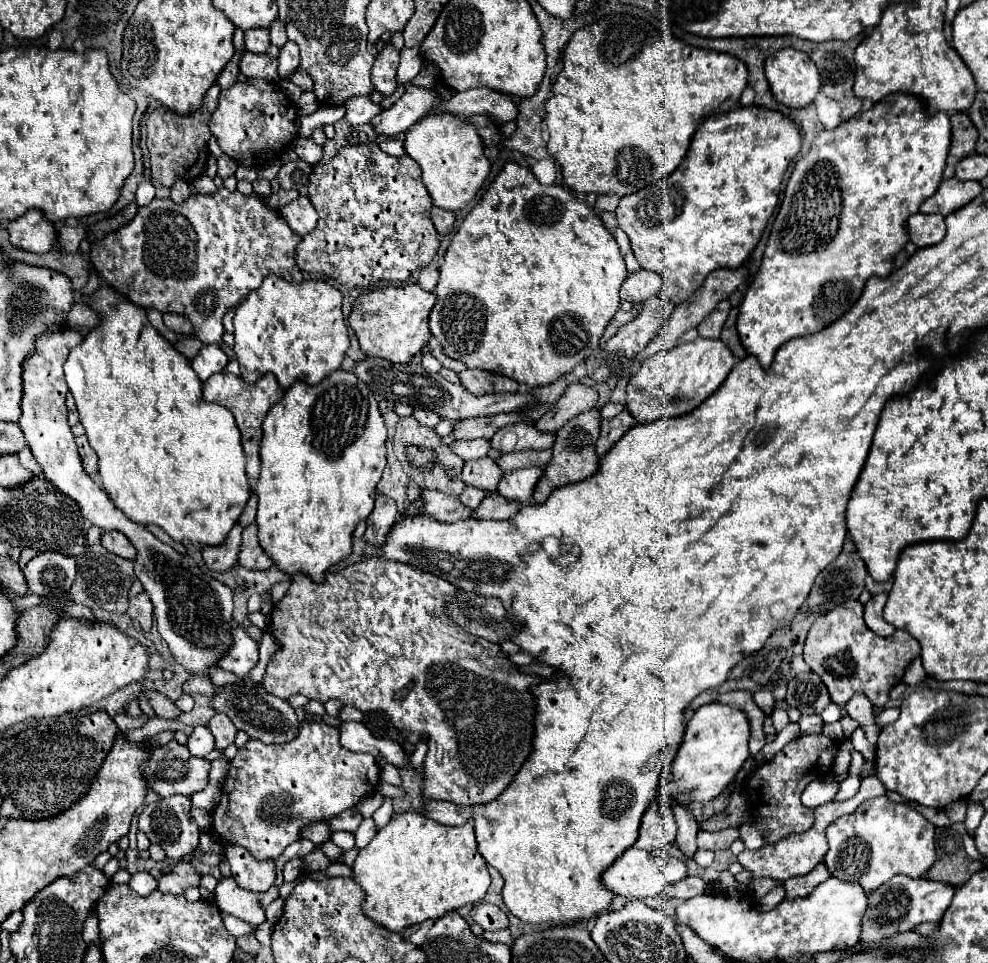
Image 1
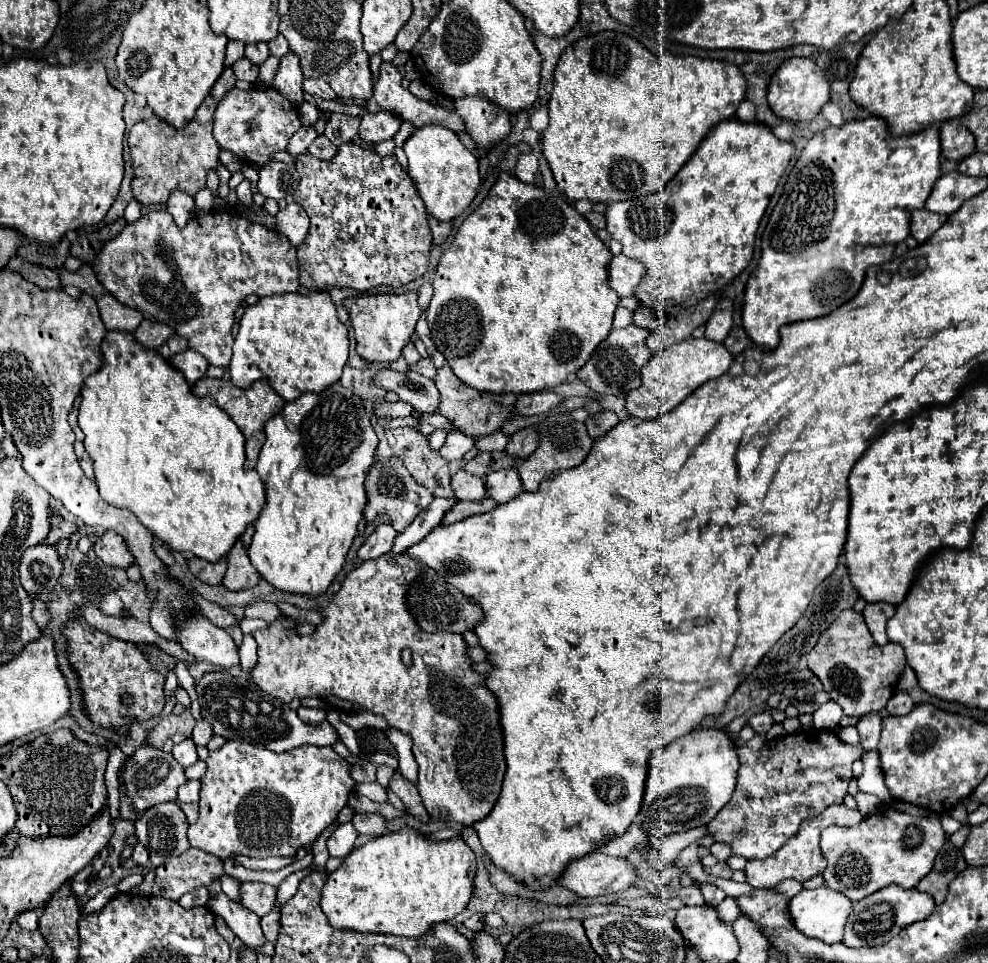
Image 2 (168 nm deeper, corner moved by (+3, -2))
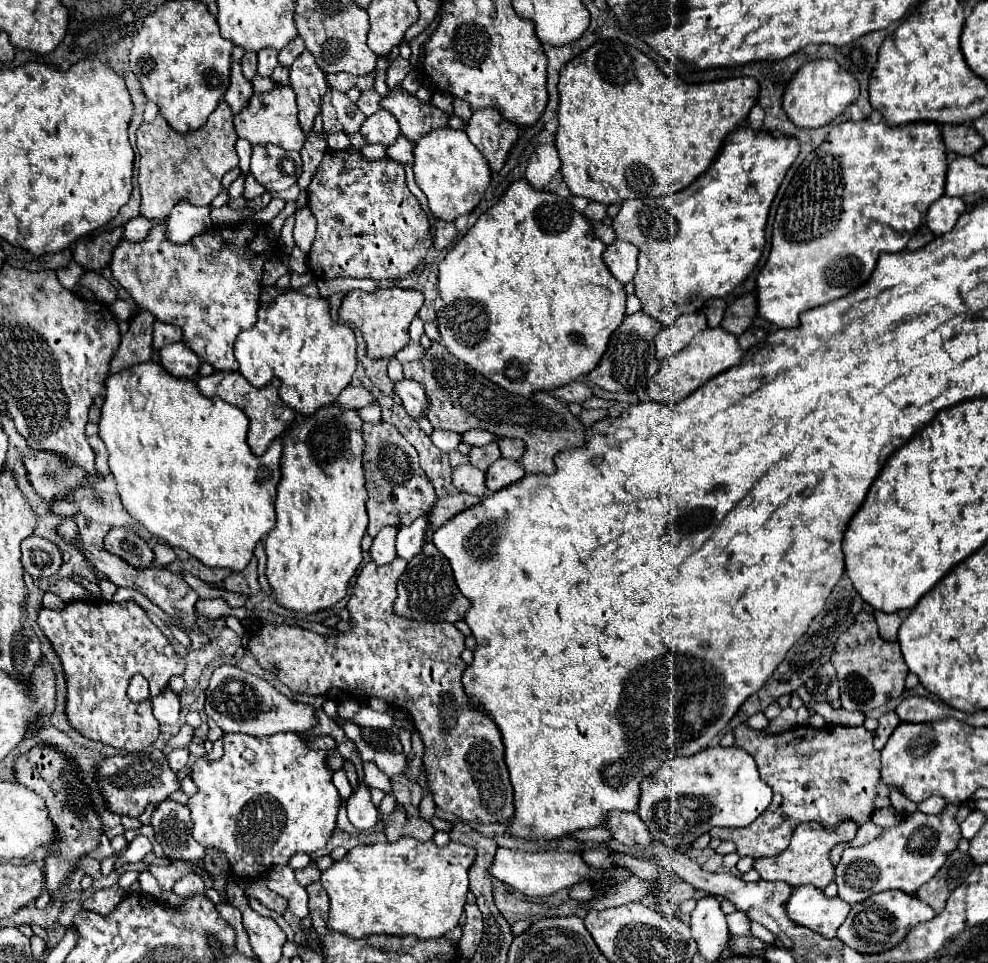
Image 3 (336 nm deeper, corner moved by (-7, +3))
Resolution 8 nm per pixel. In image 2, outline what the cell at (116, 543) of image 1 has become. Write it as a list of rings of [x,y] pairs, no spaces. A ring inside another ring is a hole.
[[[105,531],[93,545],[97,557],[111,567],[121,567],[127,569],[133,563],[133,555],[127,551],[125,541],[113,533],[113,531]]]

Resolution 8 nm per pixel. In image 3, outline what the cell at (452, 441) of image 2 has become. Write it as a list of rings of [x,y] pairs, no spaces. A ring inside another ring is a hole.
[[[433,430],[431,442],[445,452],[451,452],[459,446],[459,434],[457,432],[447,432],[447,430]]]

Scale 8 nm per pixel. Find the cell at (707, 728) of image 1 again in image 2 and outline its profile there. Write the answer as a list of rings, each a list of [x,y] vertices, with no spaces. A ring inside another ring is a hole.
[[[723,727],[691,731],[675,743],[655,751],[653,759],[649,761],[645,797],[637,821],[649,835],[659,839],[671,833],[707,825],[731,799],[737,783],[737,769],[739,759],[735,741]]]

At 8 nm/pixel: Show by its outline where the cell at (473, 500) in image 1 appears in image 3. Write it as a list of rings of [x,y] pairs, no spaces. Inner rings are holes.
[[[427,516],[417,518],[407,528],[399,528],[397,534],[397,556],[403,560],[411,560],[415,554],[419,554],[427,534]]]

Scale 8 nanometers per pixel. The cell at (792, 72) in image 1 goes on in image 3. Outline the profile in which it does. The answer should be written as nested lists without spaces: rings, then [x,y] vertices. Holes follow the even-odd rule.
[[[835,60],[807,62],[787,84],[783,94],[783,110],[789,120],[799,128],[819,128],[841,116],[859,98],[859,82]]]

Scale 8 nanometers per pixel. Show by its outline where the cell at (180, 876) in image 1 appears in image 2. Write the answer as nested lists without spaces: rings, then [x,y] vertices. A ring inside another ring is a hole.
[[[191,847],[177,859],[159,865],[155,873],[153,895],[177,901],[181,895],[219,879],[223,875],[223,861],[211,853]]]

